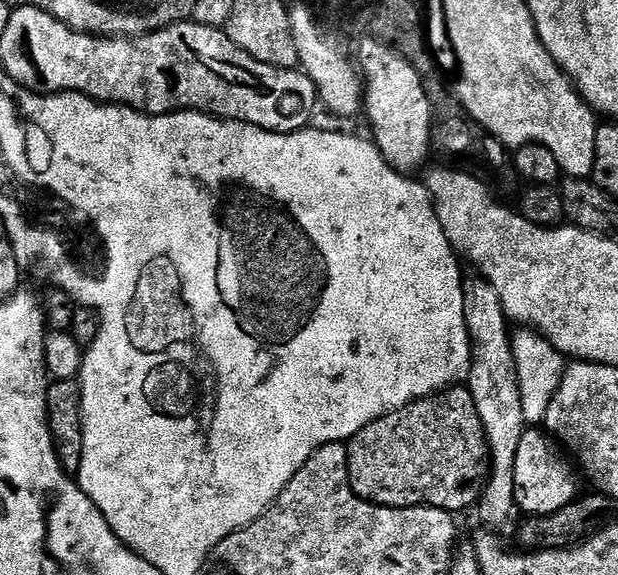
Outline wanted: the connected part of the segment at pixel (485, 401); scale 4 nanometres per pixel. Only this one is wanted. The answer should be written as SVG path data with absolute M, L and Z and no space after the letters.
M467 275L463 278L465 327L471 337L471 370L465 378L465 388L470 391L477 415L483 424L489 450L489 476L479 494L477 510L484 526L503 525L516 512L513 467L517 459L517 446L525 428L523 404L519 394L519 379L511 350L512 334L507 333L509 322L503 314L497 291L483 277Z

